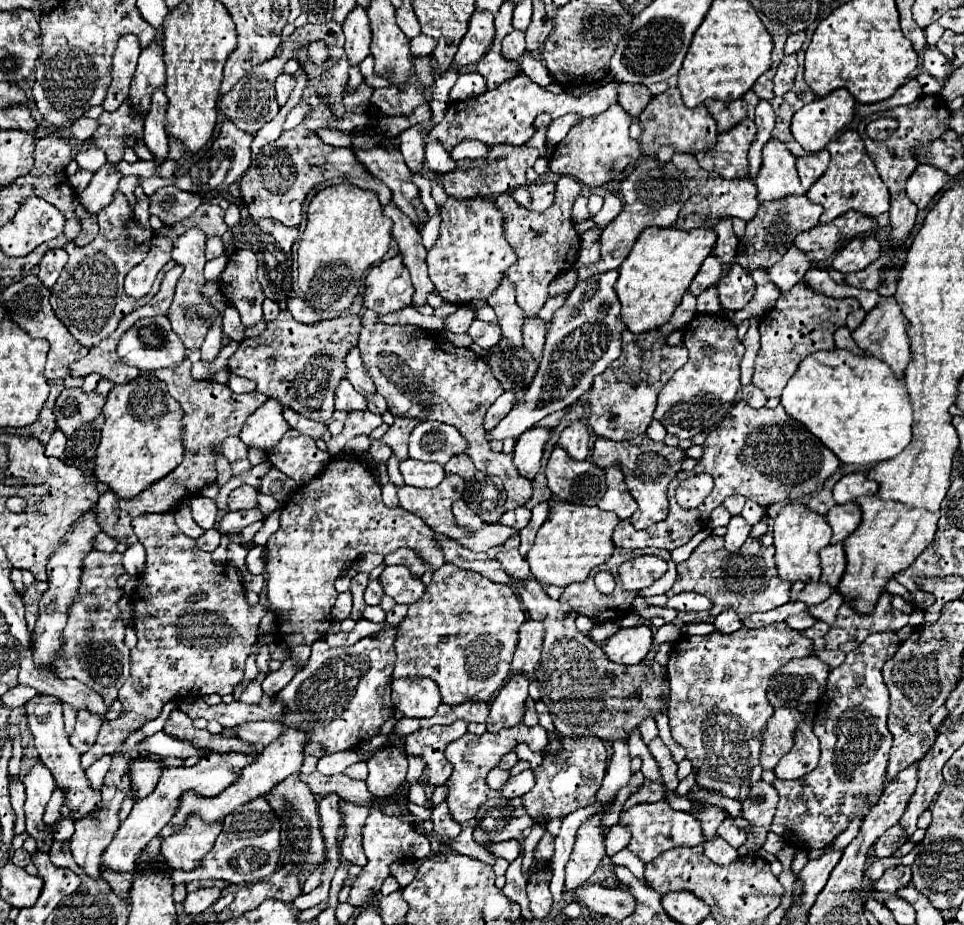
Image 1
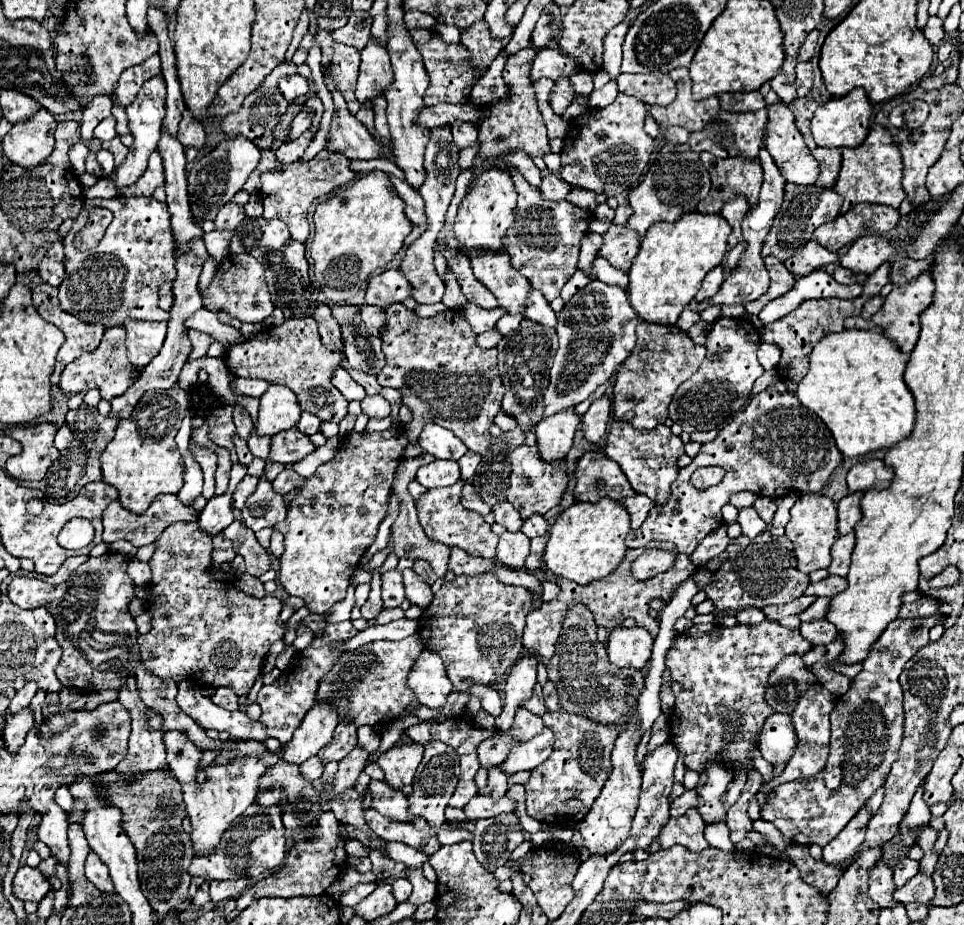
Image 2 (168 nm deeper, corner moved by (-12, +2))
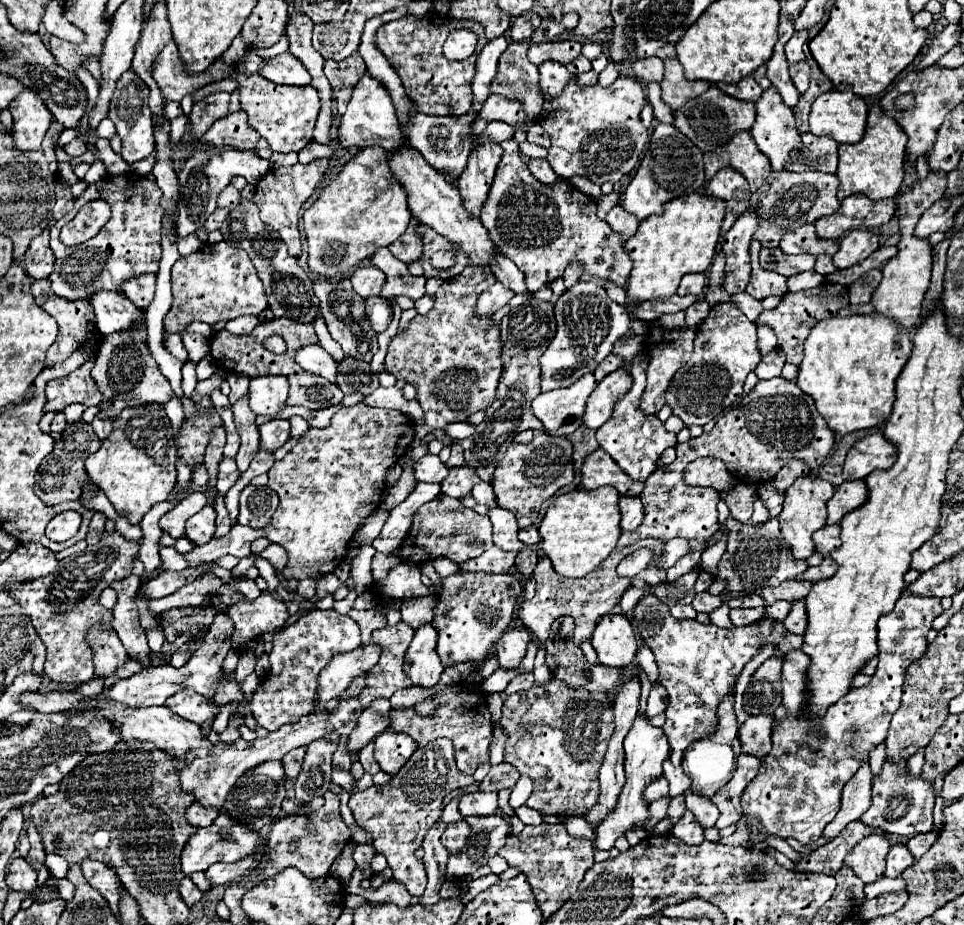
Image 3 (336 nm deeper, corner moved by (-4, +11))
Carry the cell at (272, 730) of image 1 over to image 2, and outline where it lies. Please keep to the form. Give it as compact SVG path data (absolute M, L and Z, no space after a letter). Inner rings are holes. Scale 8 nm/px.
M183 681L177 693L179 707L193 717L203 729L217 729L231 733L233 739L253 739L265 741L267 731L261 721L251 721L243 711L227 711L211 703L209 697L201 693L201 689L193 681Z

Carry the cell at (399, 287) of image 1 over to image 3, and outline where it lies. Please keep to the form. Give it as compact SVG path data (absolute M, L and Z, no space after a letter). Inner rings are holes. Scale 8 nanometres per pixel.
M369 266L369 268L357 268L351 276L351 284L353 284L353 290L363 296L363 298L369 298L369 296L379 296L383 284L385 284L385 276L381 270L377 270L375 266Z

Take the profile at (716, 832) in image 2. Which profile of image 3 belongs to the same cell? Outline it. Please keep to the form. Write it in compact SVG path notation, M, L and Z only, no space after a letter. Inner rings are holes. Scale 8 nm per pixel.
M687 790L685 798L687 798L687 808L695 814L695 818L699 820L699 824L703 828L715 826L715 820L719 818L719 810L713 806L713 802L709 798L703 798L703 796L695 794L693 790Z

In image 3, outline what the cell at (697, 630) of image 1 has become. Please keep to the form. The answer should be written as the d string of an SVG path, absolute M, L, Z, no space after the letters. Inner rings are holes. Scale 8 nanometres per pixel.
M765 606L758 608L734 608L730 609L729 617L733 625L745 626L759 621L765 614Z

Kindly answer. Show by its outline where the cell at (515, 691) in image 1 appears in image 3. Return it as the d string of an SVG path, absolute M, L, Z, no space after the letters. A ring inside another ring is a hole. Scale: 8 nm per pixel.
M517 628L503 634L499 644L495 644L495 654L501 668L515 668L523 660L529 640L531 640L529 632L523 632Z

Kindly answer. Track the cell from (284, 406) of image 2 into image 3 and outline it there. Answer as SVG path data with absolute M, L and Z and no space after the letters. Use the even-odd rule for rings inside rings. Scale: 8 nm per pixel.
M261 376L261 378L251 378L249 386L249 396L251 396L251 410L255 414L269 414L275 416L287 400L287 378L283 376Z

